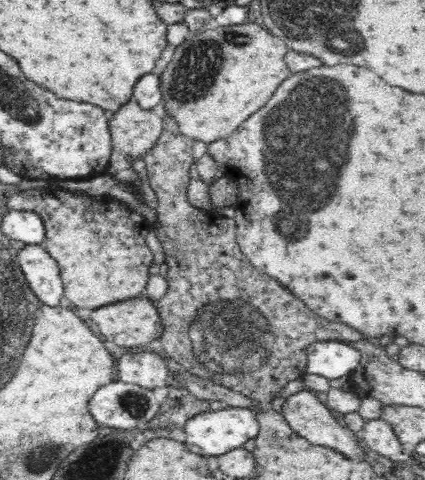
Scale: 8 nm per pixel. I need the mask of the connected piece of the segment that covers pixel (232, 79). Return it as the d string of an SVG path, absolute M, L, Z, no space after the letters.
M251 21L237 26L219 26L213 30L193 33L184 43L176 46L170 62L166 65L166 69L164 69L162 75L160 75L160 87L163 97L161 108L163 108L163 112L167 115L171 115L175 119L181 133L192 140L198 140L207 145L213 141L224 139L234 132L239 125L242 125L243 121L246 121L255 111L258 111L260 107L272 97L272 93L276 91L276 87L278 87L284 79L288 79L288 75L291 74L291 71L288 69L286 63L284 63L284 57L288 50L287 42L285 42L283 38L274 37L268 29L264 30L262 26Z

